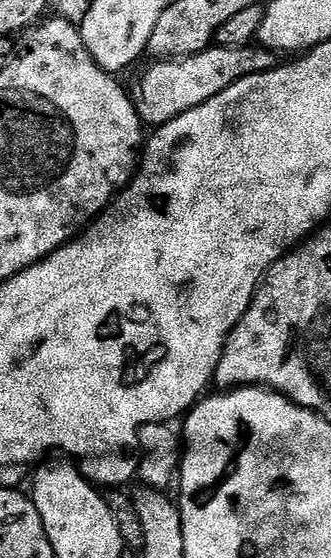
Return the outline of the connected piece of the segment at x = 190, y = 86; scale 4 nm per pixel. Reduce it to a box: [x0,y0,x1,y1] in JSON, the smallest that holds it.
[133,45,280,129]

